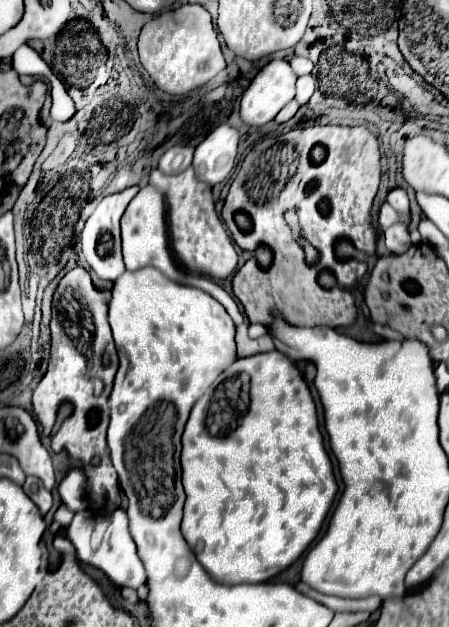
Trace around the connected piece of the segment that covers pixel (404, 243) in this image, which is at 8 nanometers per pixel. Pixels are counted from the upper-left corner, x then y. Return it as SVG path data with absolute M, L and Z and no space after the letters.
M393 224L391 228L387 228L383 232L383 236L385 236L385 244L391 246L389 250L395 252L395 254L401 254L401 252L405 252L411 246L409 230L407 230L405 224Z

